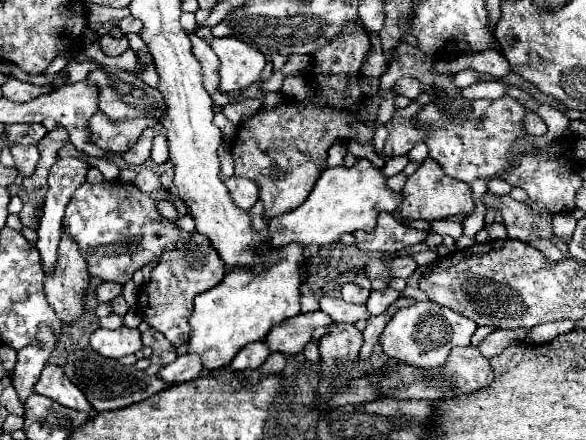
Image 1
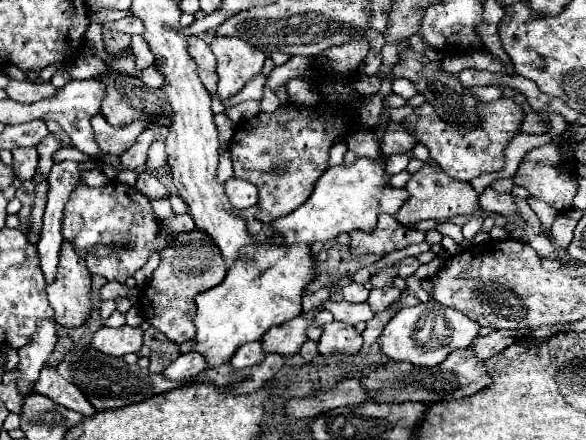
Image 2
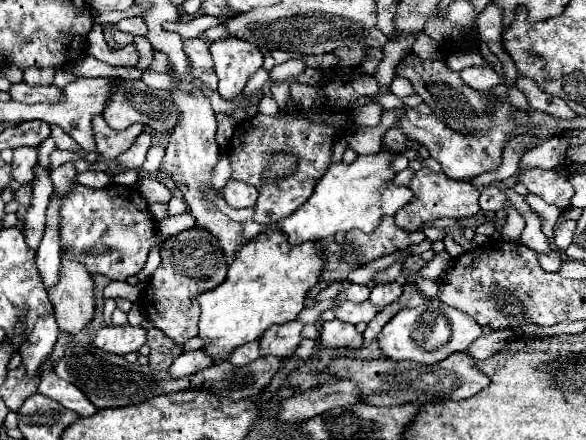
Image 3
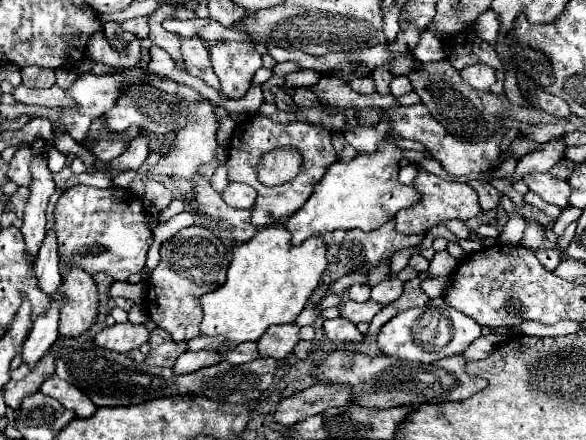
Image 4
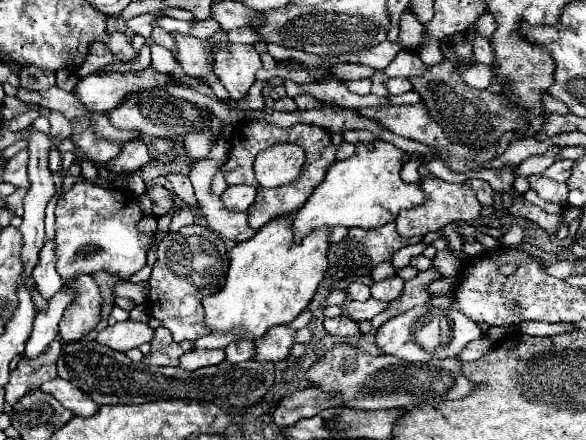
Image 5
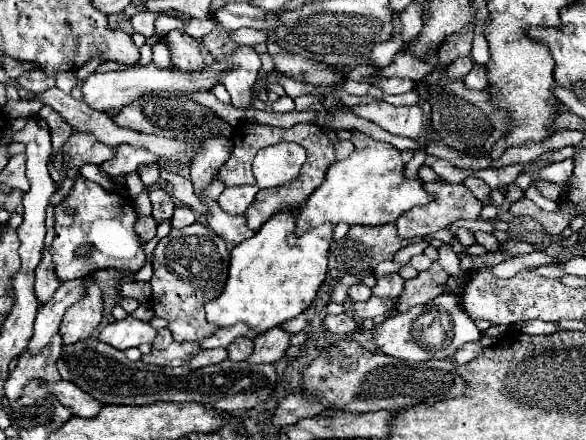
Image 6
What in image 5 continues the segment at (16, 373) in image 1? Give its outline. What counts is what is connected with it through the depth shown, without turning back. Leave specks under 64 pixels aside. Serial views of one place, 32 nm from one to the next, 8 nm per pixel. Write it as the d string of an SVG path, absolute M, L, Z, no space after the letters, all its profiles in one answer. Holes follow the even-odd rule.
M64 288L56 296L50 298L48 308L34 318L34 330L26 342L26 348L22 354L24 358L34 360L50 346L50 342L58 336L60 316L62 316L66 304L70 304L70 302L72 302L72 296L68 296L68 292L64 292Z

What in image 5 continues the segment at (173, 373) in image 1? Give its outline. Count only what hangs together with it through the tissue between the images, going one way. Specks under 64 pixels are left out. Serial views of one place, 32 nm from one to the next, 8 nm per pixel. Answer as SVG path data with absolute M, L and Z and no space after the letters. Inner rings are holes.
M192 350L192 352L186 352L184 356L180 356L178 368L194 372L204 366L220 364L222 360L224 360L224 350Z

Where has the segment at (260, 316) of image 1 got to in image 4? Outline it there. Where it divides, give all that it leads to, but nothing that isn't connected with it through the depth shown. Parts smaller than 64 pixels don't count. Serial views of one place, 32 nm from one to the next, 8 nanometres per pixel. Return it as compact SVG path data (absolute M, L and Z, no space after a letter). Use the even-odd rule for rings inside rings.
M280 222L262 228L256 238L238 244L232 252L228 280L214 292L200 296L204 310L200 322L202 336L222 336L222 346L216 352L224 356L236 344L258 340L272 324L294 322L328 264L324 252L324 238L304 240L304 244L292 246Z

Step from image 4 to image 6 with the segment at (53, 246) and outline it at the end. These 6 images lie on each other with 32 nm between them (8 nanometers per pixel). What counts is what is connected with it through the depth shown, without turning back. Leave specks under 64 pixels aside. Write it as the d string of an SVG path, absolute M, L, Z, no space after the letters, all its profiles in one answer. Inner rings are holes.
M50 248L42 250L42 260L40 260L40 264L38 264L36 272L34 272L34 278L36 278L36 284L34 284L36 296L38 296L38 300L42 304L46 304L62 284L62 280L56 276Z

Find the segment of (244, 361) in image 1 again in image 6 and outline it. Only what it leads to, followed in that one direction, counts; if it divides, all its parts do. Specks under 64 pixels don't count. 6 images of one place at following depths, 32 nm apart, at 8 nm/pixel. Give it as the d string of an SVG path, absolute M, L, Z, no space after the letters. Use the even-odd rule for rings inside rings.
M236 338L226 350L228 350L228 360L242 362L242 360L246 360L252 354L254 342L250 338Z

